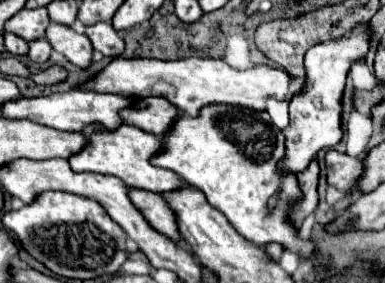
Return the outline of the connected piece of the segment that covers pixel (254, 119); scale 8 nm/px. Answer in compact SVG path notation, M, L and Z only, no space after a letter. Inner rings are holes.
M204 106L196 118L180 114L170 130L162 136L160 150L152 156L152 164L176 172L186 184L202 190L206 200L220 210L228 222L256 246L270 242L282 244L298 256L312 254L312 242L298 238L288 224L286 212L290 202L300 196L298 182L292 174L280 174L276 162L284 156L284 134L268 122L268 112L244 110L244 106ZM282 192L278 210L268 210L268 198Z

